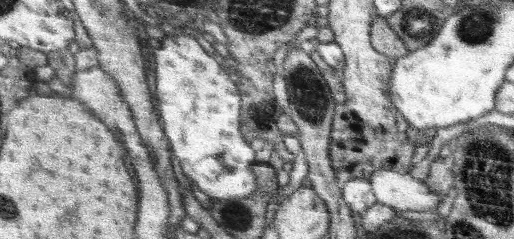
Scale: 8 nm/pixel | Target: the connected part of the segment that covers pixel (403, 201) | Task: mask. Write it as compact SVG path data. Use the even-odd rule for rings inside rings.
M393 169L374 171L369 181L377 203L393 207L399 211L436 211L442 197L431 191L424 181L413 178L409 173L403 174Z

